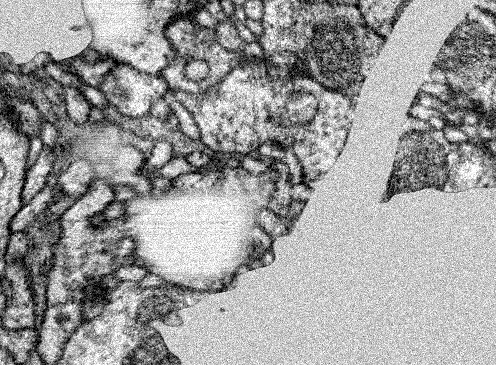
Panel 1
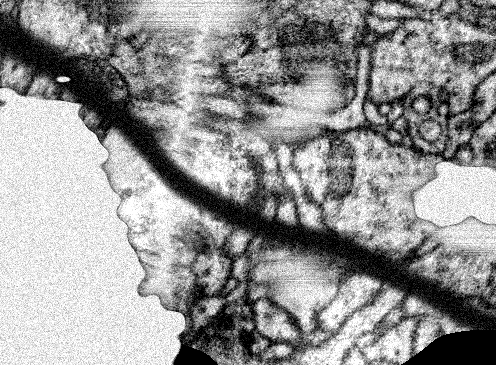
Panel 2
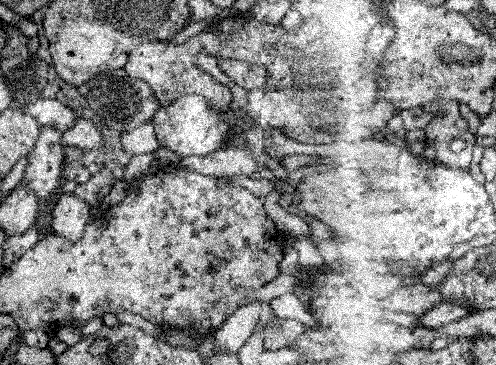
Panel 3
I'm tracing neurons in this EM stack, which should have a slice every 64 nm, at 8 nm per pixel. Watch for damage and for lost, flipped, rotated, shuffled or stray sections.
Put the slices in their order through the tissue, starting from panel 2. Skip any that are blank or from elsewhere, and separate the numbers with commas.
2, 3, 1

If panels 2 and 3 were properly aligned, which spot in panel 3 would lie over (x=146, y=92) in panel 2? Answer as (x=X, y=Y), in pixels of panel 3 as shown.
(x=182, y=110)

